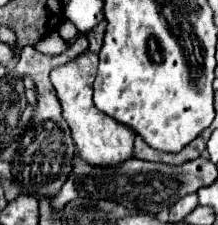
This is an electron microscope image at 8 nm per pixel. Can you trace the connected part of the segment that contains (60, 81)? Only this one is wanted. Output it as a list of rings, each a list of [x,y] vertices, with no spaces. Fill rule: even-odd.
[[[84,51],[70,63],[52,69],[50,79],[62,103],[62,115],[72,131],[72,139],[76,143],[78,153],[86,163],[98,163],[98,167],[106,167],[106,163],[122,163],[122,159],[132,157],[134,149],[134,131],[116,119],[110,119],[106,113],[100,113],[92,101],[92,83],[97,75],[99,64],[98,54]]]

